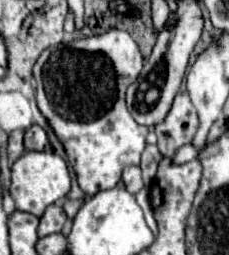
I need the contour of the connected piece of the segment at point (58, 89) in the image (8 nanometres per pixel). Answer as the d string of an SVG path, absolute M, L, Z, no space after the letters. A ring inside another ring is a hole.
M109 29L67 45L47 47L33 67L37 105L63 143L77 181L89 197L117 185L123 167L139 165L147 129L135 123L127 111L125 91L139 77L141 69L143 55L133 37L123 29Z

